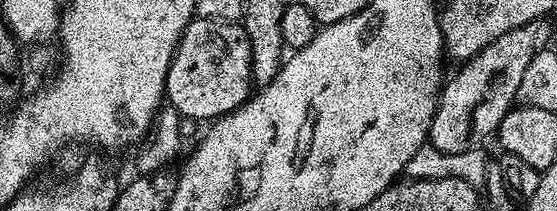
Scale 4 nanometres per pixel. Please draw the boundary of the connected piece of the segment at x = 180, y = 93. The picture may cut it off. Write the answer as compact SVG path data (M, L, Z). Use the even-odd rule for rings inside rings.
M193 18L176 46L164 90L167 102L185 119L215 121L238 110L254 91L250 37L243 26L236 21Z

